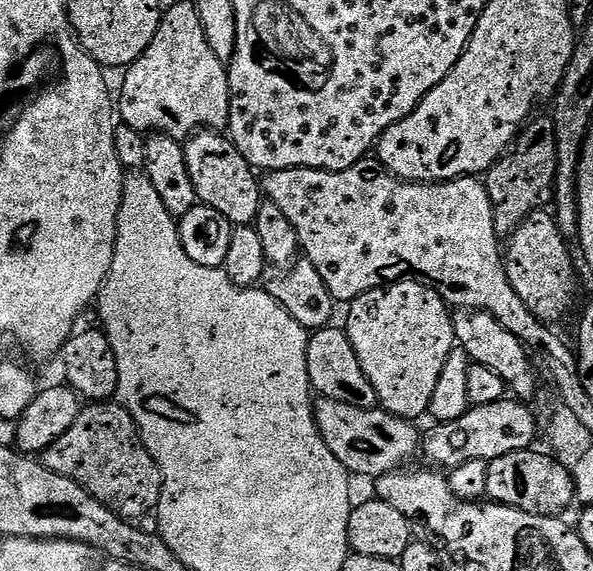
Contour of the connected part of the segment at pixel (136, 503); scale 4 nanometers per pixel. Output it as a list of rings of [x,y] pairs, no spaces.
[[[112,400],[85,405],[78,420],[74,420],[74,428],[70,428],[66,436],[50,444],[50,448],[42,455],[42,461],[46,468],[50,468],[50,472],[58,472],[58,476],[74,480],[86,492],[90,492],[90,496],[97,498],[107,510],[114,511],[119,518],[125,520],[140,520],[136,518],[143,514],[151,515],[164,487],[158,464],[152,459],[150,452],[146,452],[140,439],[140,430],[134,424],[130,412],[126,412],[124,406]]]

